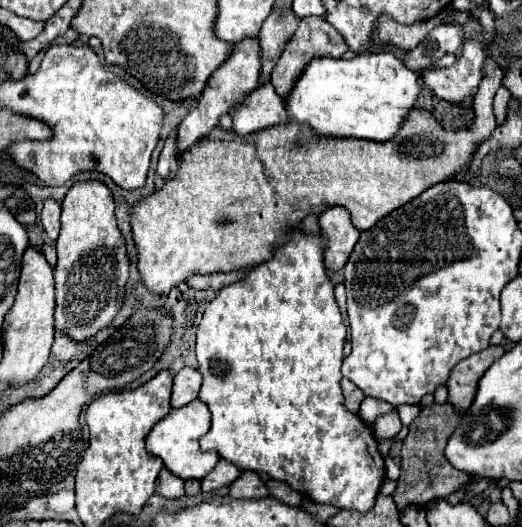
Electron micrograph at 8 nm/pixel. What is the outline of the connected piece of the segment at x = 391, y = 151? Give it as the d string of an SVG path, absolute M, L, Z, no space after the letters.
M491 55L487 57L485 61L485 79L481 81L481 87L477 91L477 113L471 121L469 127L463 127L459 131L451 131L451 129L443 129L437 119L429 113L429 111L423 111L423 109L413 109L407 117L407 121L403 123L403 129L399 129L397 137L387 141L387 143L377 143L377 141L363 141L363 139L351 139L351 137L323 137L323 135L315 135L311 133L311 129L307 129L307 125L299 125L299 123L283 123L283 125L277 125L277 127L269 127L265 131L257 131L257 133L251 133L251 135L245 135L239 137L237 133L231 133L231 131L215 131L211 137L205 137L205 139L199 139L195 145L191 145L183 157L181 157L181 165L179 165L179 171L175 175L175 179L167 181L163 185L163 189L157 189L153 195L141 199L133 211L131 211L131 229L133 229L133 239L135 239L135 245L137 245L137 253L139 253L139 271L141 271L141 277L143 277L143 283L149 291L155 291L155 293L169 293L173 287L177 287L179 283L183 283L187 277L195 275L195 273L203 273L203 275L209 275L209 273L215 273L215 271L233 271L233 269L245 269L245 267L255 267L263 261L269 261L273 257L273 253L287 243L289 239L289 231L299 227L299 223L303 221L303 217L315 213L315 215L321 215L325 209L329 207L345 207L349 213L351 213L351 223L355 229L359 231L367 231L371 229L379 219L383 219L385 215L389 215L391 211L399 209L401 205L409 203L411 199L415 199L417 195L421 195L423 191L427 191L429 187L441 183L441 181L449 181L453 179L471 159L471 155L475 153L475 149L487 141L493 133L493 97L495 97L495 91L501 87L501 79L503 79L503 71L495 65L495 61L491 59Z

